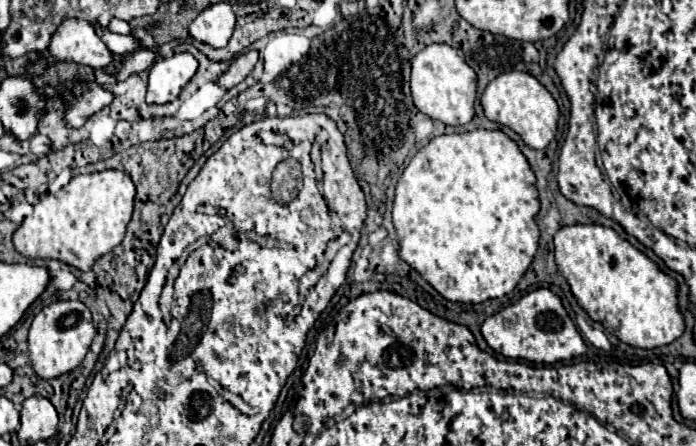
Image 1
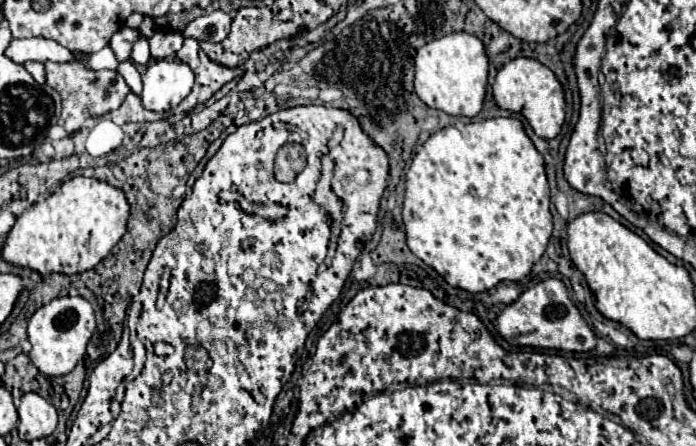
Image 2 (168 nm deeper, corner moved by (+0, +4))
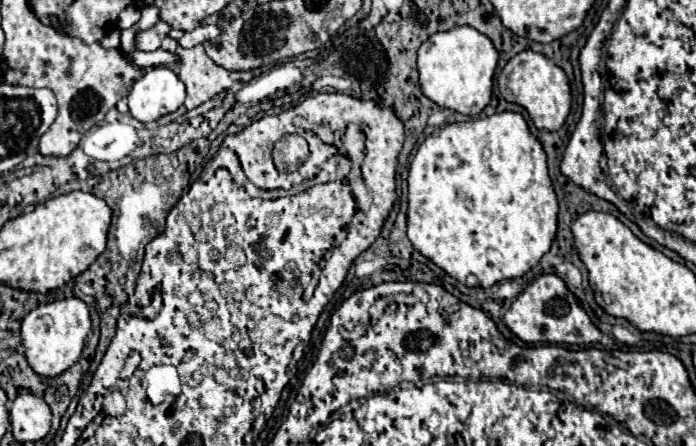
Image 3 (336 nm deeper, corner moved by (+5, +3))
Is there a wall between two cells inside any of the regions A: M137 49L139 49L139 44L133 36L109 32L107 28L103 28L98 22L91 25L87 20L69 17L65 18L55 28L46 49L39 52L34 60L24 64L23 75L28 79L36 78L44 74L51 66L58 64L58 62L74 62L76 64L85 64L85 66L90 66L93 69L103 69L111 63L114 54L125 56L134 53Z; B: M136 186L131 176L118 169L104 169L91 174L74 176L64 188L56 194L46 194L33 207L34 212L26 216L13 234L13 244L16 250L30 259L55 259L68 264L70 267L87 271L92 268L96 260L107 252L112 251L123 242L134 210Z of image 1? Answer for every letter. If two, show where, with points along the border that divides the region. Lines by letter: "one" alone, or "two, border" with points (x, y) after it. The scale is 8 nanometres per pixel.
A: two, border (93, 25), (95, 33), (113, 54)
B: one

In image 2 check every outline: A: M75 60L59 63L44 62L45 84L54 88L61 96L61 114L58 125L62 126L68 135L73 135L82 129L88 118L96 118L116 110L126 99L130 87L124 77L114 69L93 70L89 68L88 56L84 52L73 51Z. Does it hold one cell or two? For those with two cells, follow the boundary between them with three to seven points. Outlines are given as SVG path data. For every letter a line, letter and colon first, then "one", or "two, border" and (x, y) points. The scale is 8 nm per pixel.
A: one

